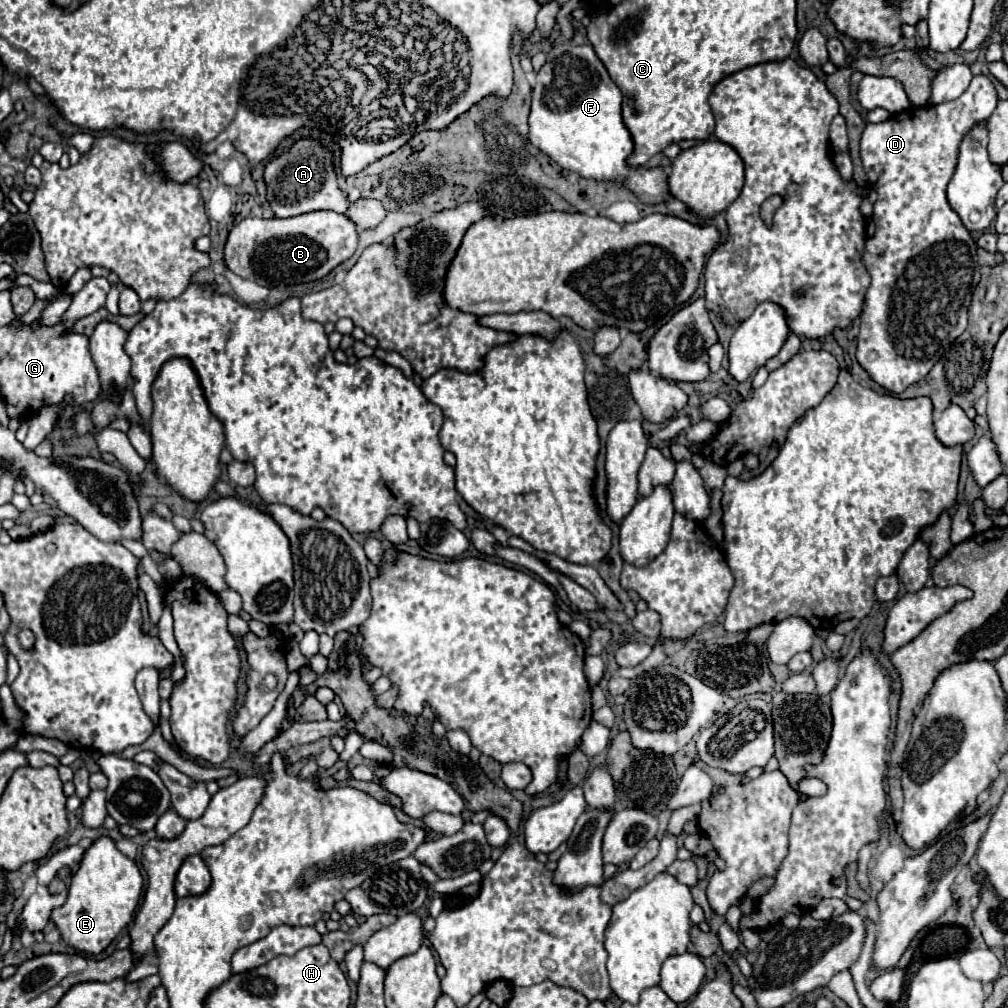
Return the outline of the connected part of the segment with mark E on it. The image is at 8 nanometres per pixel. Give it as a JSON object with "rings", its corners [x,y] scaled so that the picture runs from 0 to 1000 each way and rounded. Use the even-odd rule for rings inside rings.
{"rings":[[[98,829],[84,843],[78,863],[70,873],[68,889],[63,899],[53,903],[51,913],[57,917],[57,923],[68,938],[86,946],[98,946],[132,913],[140,883],[142,869],[138,859],[118,845],[108,829]]]}

